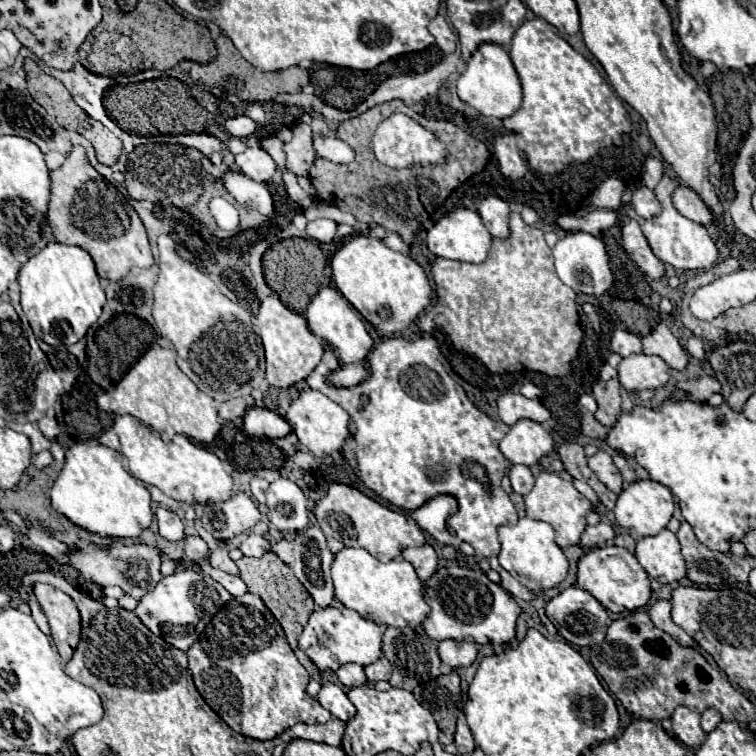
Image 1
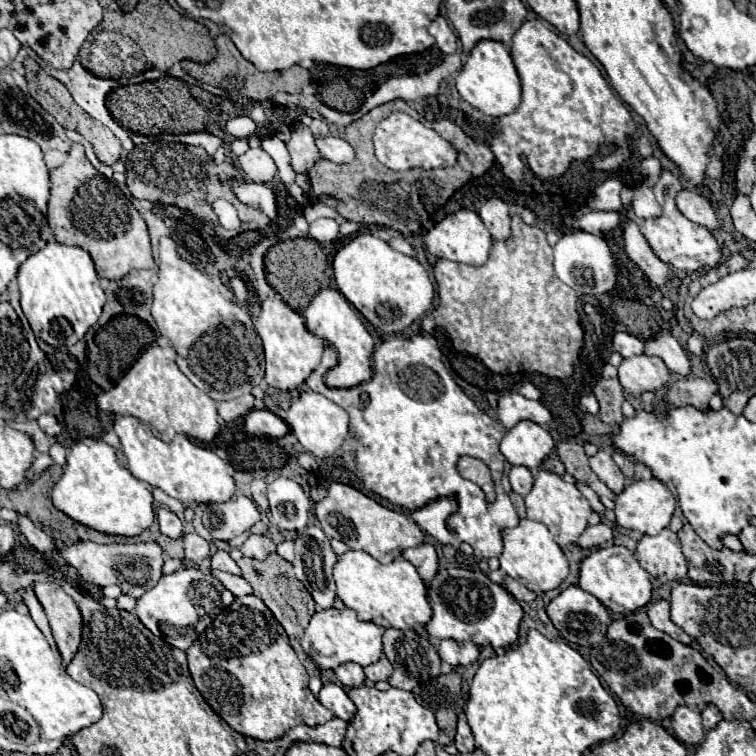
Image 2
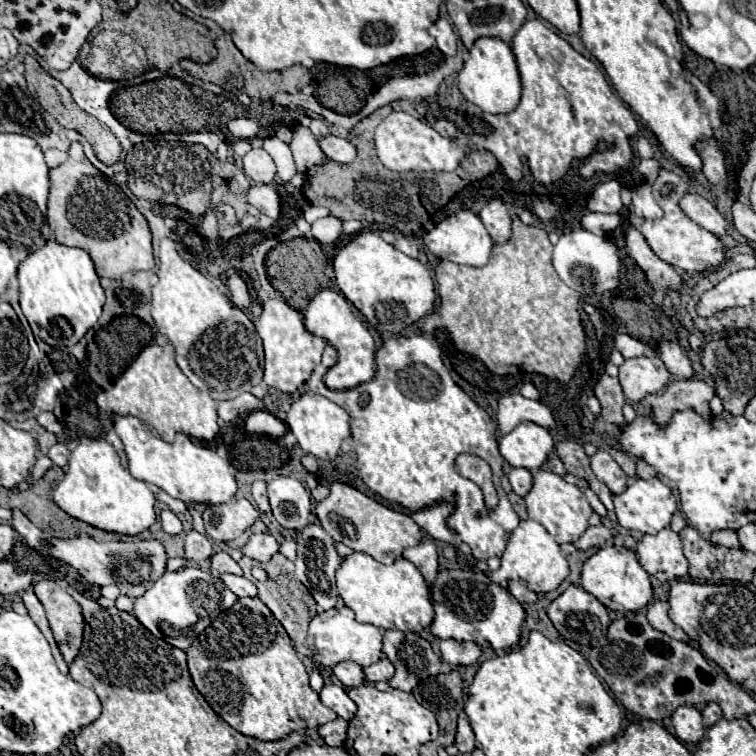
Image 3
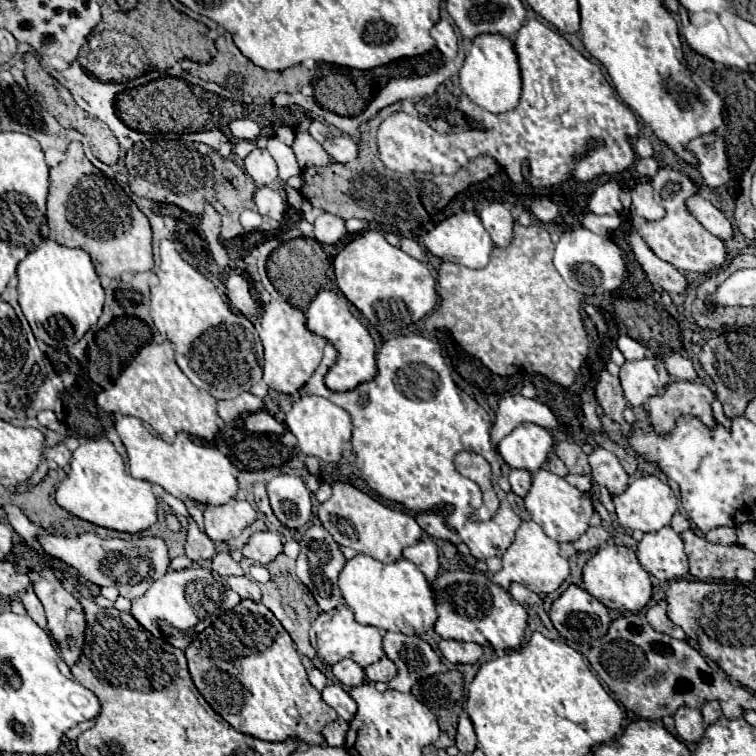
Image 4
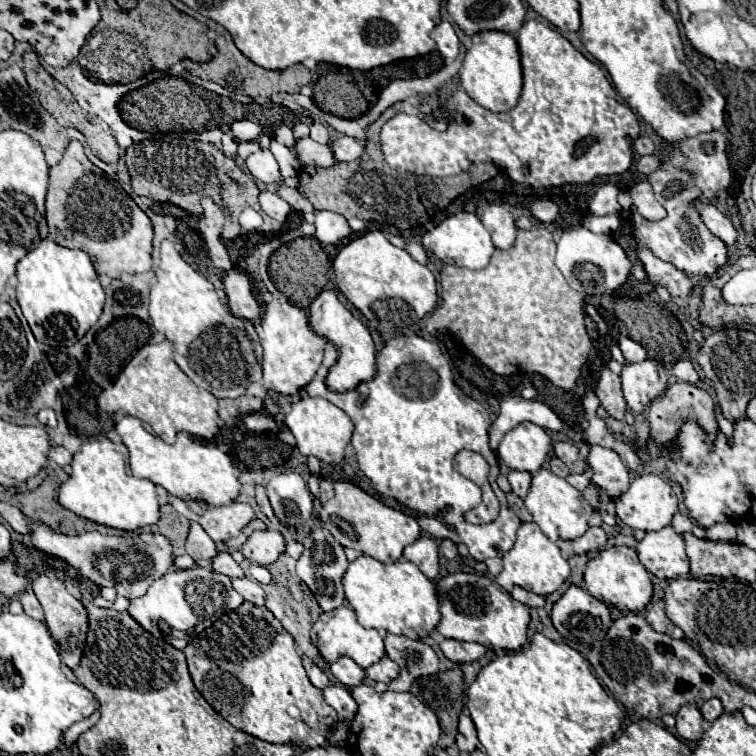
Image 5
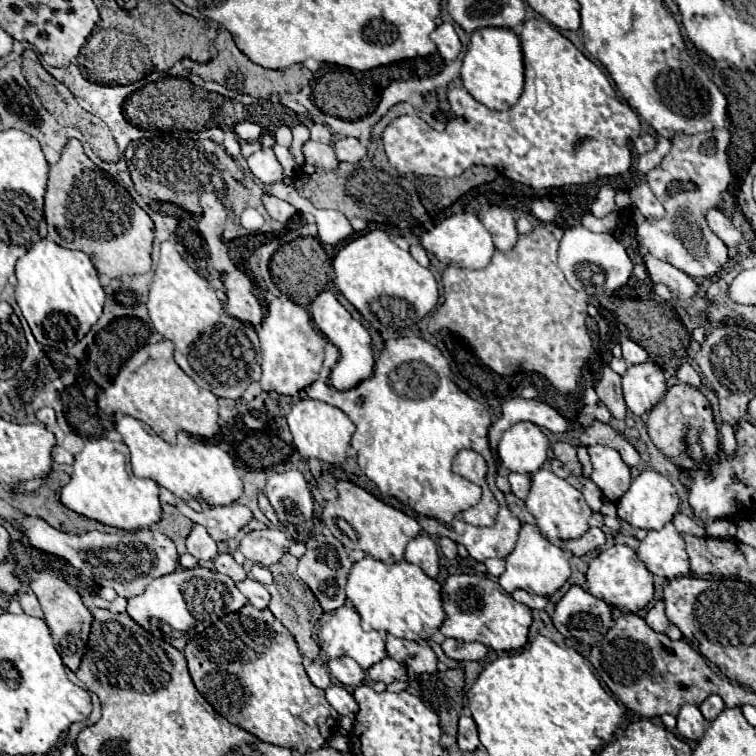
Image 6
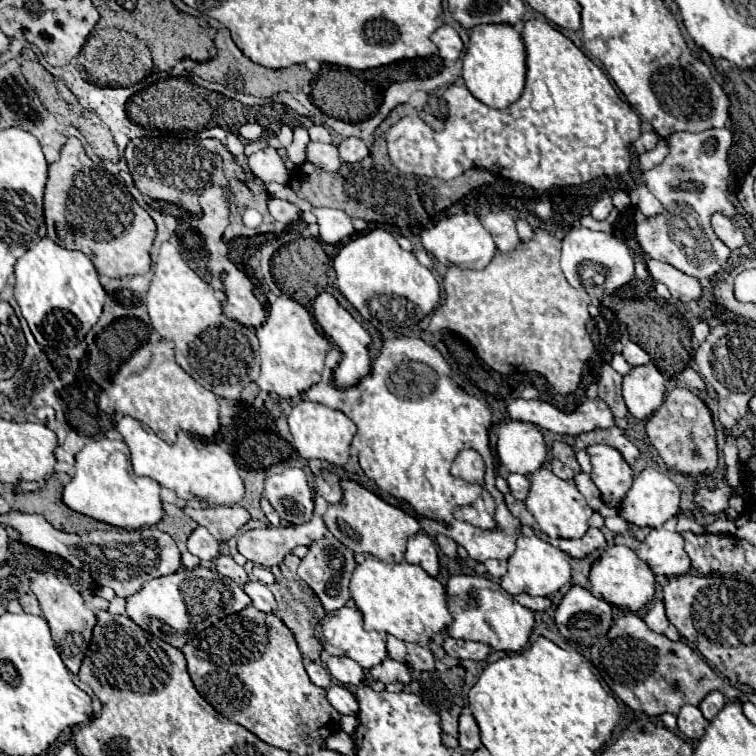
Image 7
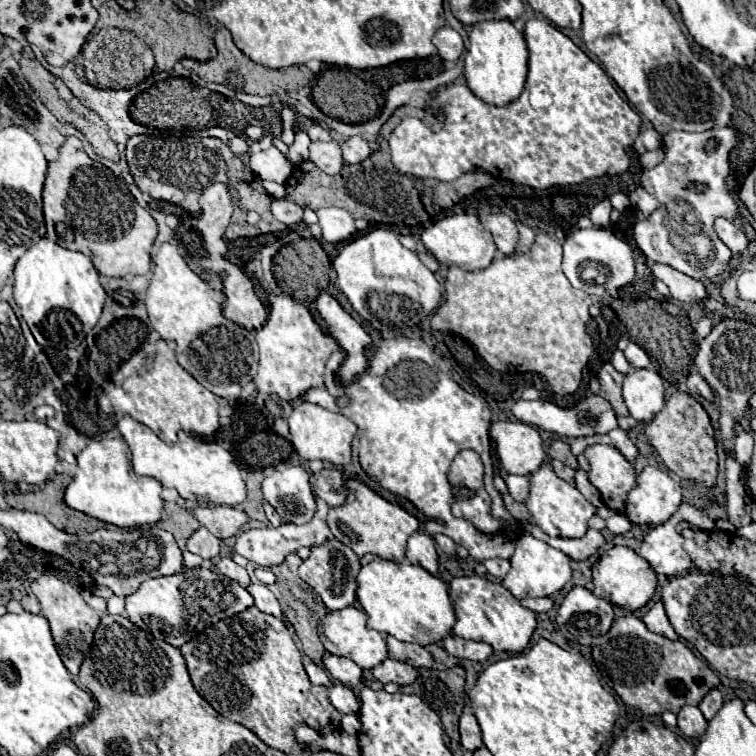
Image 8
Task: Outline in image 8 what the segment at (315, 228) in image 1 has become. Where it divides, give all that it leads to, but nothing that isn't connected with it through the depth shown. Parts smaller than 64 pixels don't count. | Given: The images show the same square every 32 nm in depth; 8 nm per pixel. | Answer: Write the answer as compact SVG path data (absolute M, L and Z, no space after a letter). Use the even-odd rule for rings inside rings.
M320 208L316 210L316 214L322 228L322 238L326 242L344 242L356 232L354 218L344 208Z

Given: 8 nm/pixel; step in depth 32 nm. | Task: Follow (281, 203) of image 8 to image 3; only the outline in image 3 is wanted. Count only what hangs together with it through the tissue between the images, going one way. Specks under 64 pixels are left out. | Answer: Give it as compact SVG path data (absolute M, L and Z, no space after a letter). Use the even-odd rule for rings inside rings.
M254 184L244 192L244 198L254 208L258 208L262 214L266 214L268 218L272 218L272 220L280 218L280 196L274 186L266 186L266 184L256 186Z

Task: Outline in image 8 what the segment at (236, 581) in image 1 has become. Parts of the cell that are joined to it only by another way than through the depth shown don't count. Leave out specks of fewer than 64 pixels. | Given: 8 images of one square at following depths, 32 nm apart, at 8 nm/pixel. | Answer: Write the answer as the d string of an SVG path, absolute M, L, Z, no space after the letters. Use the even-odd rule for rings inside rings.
M250 584L246 586L246 590L252 594L254 598L254 606L260 610L260 612L266 612L266 614L272 614L276 618L282 618L282 612L280 612L280 604L276 600L276 596L264 586L264 584Z

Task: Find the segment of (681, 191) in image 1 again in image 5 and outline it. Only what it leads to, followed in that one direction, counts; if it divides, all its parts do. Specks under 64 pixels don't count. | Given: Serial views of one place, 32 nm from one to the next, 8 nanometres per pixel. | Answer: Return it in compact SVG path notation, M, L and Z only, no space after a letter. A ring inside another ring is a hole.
M696 200L694 206L696 206L702 222L706 224L706 228L708 228L714 236L718 236L718 238L720 238L724 244L728 244L728 246L736 242L736 236L738 236L736 228L732 226L732 222L730 222L716 206L704 204L704 202L700 202L700 200Z

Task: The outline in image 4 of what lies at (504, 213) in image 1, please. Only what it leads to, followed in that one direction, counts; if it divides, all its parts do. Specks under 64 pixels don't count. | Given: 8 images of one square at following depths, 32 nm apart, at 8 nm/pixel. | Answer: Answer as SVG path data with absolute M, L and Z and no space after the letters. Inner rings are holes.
M492 202L488 204L486 208L482 208L480 212L480 220L484 224L484 228L488 230L492 242L496 246L508 246L510 240L512 240L512 224L514 224L514 218L512 214L508 212L508 208L500 202Z

